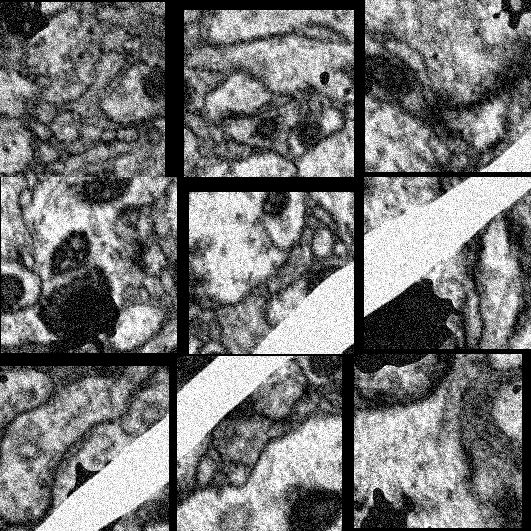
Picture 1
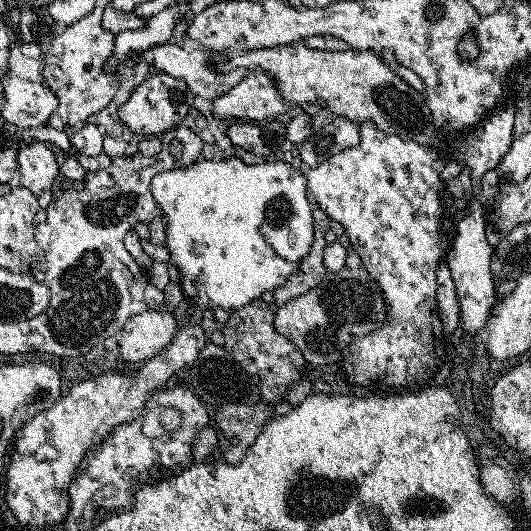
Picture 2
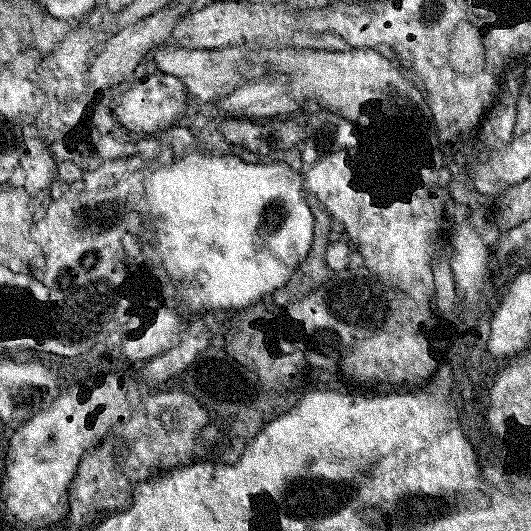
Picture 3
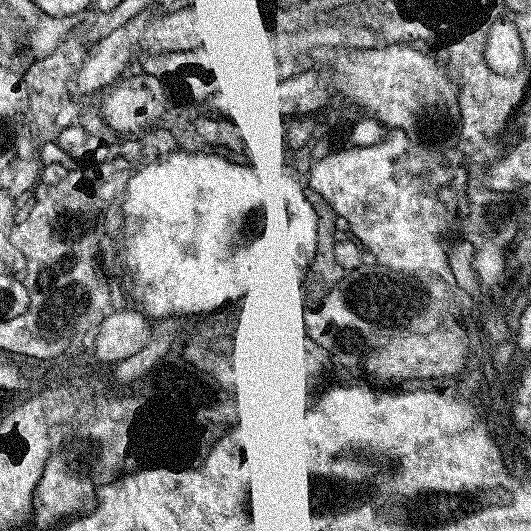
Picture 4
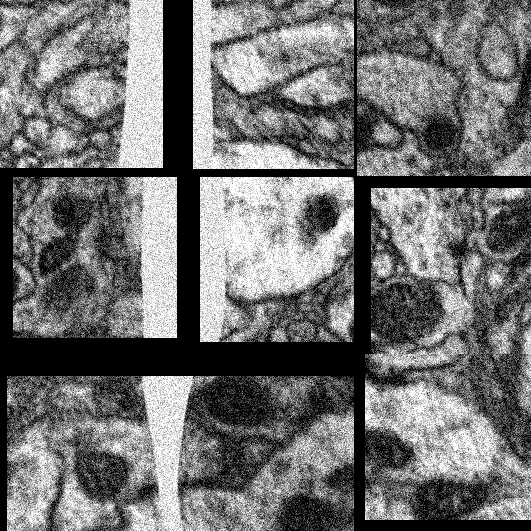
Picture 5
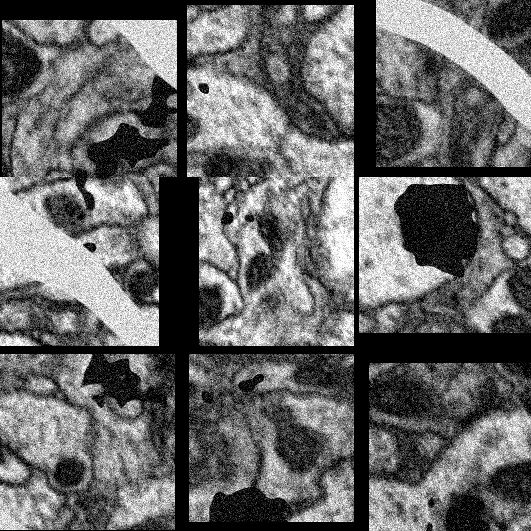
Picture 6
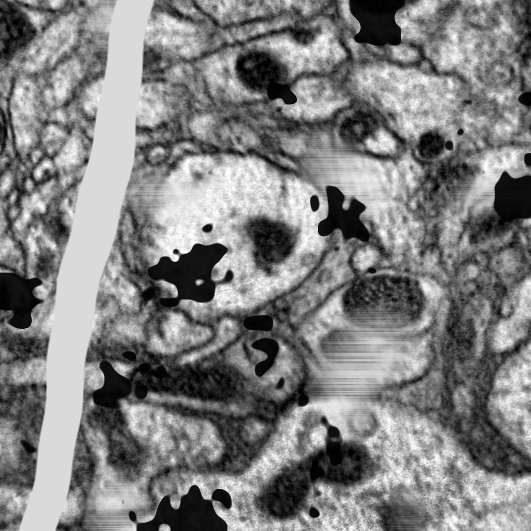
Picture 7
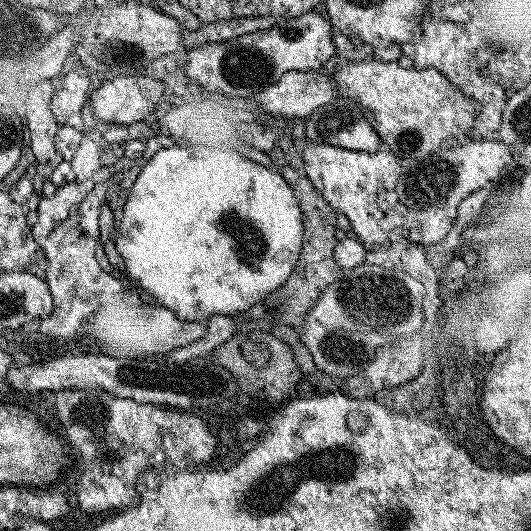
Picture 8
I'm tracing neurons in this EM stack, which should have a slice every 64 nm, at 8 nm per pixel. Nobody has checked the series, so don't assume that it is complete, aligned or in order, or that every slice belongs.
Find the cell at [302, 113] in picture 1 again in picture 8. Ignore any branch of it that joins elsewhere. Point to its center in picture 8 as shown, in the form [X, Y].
[261, 138]

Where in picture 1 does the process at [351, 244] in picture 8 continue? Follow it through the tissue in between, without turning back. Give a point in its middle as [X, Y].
[323, 240]

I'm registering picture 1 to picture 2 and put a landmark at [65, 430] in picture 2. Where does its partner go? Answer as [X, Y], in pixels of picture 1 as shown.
[47, 429]

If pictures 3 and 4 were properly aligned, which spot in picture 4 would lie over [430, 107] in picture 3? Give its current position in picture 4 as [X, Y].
[459, 104]

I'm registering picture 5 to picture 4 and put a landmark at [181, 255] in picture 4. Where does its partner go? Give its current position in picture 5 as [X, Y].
[270, 239]

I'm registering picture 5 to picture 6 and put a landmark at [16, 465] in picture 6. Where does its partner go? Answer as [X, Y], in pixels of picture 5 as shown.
[391, 129]

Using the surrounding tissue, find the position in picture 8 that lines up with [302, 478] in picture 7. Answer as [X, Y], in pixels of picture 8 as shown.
[294, 476]

